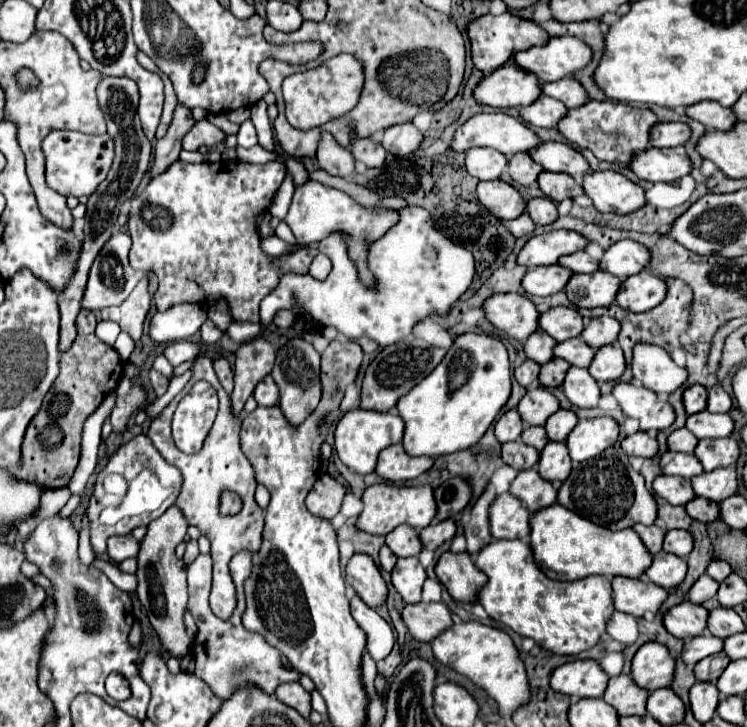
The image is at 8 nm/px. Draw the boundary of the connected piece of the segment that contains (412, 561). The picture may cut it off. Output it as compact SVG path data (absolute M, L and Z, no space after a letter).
M399 558L395 564L395 570L391 572L393 586L401 594L405 604L421 602L421 586L427 578L423 566L419 564L419 558Z

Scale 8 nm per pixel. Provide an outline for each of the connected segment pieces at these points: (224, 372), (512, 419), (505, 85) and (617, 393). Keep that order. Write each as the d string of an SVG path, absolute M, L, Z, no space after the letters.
M217 358L217 360L213 360L213 368L215 368L215 374L217 374L221 386L225 388L225 392L231 394L231 390L233 390L233 370L231 370L229 362L225 358Z
M507 410L497 422L495 422L495 436L499 442L511 442L517 440L523 432L523 420L517 414L517 410Z
M505 64L487 74L475 88L475 100L493 108L529 106L539 98L539 80L527 70L519 70L513 64Z
M615 382L611 394L619 402L623 414L639 420L639 428L645 432L669 428L675 420L671 404L659 398L653 390L647 390L631 382Z

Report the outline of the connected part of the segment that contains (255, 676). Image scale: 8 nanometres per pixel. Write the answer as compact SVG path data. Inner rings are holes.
M239 552L231 560L231 576L237 586L237 610L229 620L219 620L209 608L209 590L211 590L211 556L199 554L199 558L187 566L187 584L189 584L189 612L195 618L195 624L199 628L195 642L193 642L193 658L195 658L195 676L205 680L219 698L227 700L235 686L243 690L243 686L259 686L265 694L273 694L275 688L287 680L297 680L297 672L283 670L281 664L281 652L275 650L261 634L249 632L243 622L243 610L245 610L245 594L243 594L243 582L251 576L251 554Z

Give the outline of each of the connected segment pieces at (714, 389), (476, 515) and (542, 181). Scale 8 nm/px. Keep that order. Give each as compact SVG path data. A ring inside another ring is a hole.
M711 386L707 396L707 412L729 412L731 398L721 386Z
M491 482L485 486L483 494L477 498L477 502L471 508L471 520L465 526L465 538L467 538L467 552L475 558L479 554L479 550L491 540L489 534L489 504L495 498L495 488L491 486Z
M543 172L537 178L541 192L553 200L553 202L561 202L565 198L575 198L583 194L581 184L577 184L571 176L567 174L557 174L557 172Z

